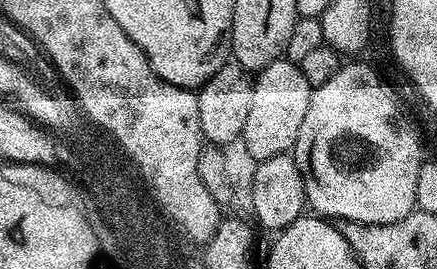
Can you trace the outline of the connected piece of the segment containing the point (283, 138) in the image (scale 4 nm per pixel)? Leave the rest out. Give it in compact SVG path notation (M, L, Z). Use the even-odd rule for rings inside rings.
M285 57L257 72L248 121L242 130L242 139L254 160L261 161L293 152L300 125L304 125L304 117L308 114L311 90L301 66Z

